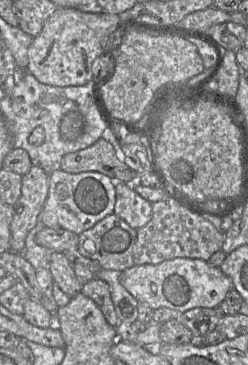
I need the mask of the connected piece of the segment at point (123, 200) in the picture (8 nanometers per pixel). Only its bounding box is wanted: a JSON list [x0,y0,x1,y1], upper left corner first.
[115,182,152,230]

